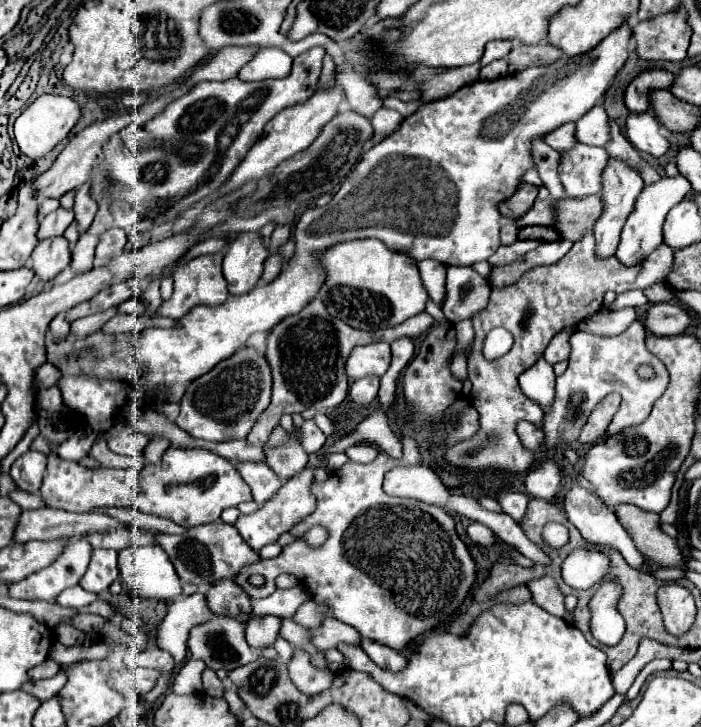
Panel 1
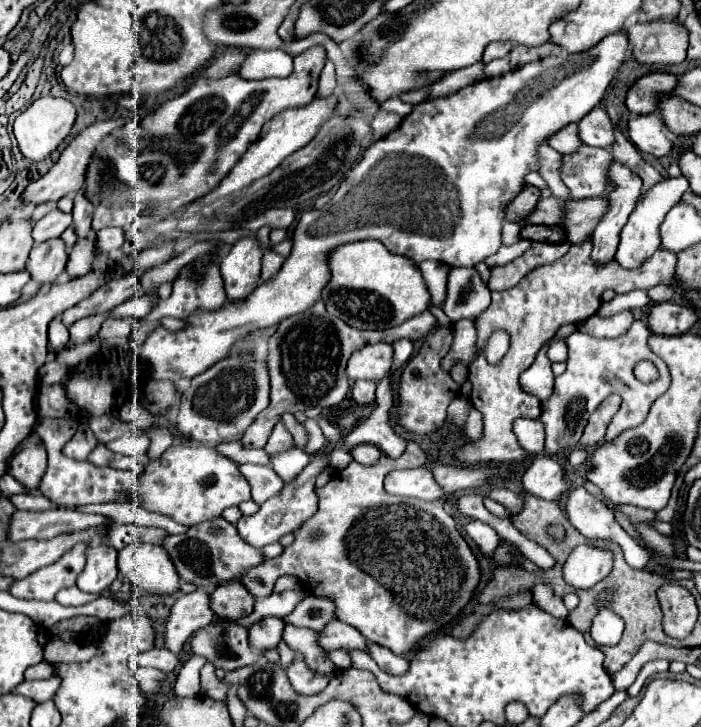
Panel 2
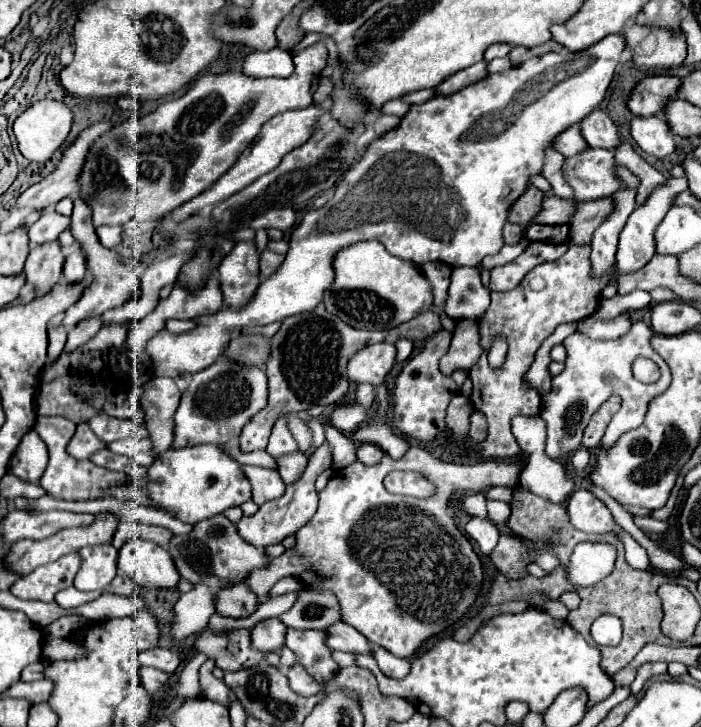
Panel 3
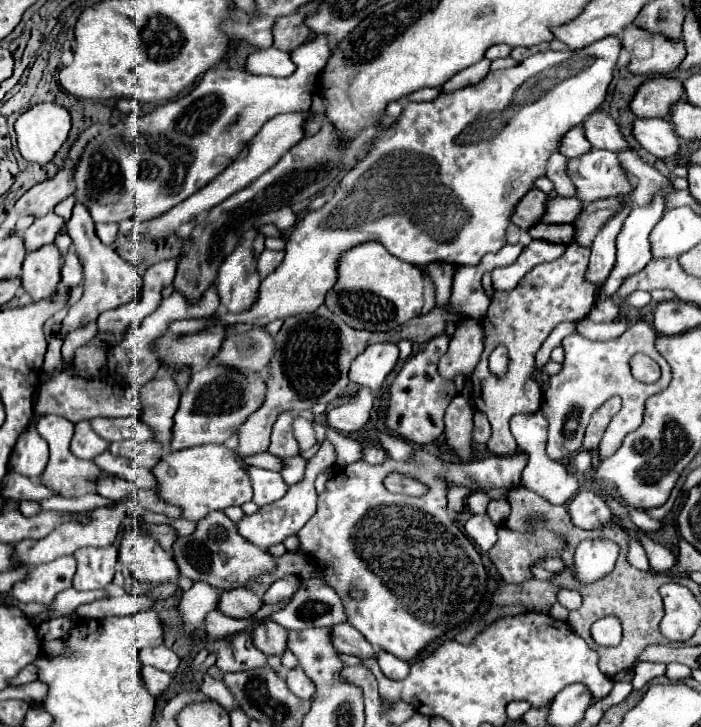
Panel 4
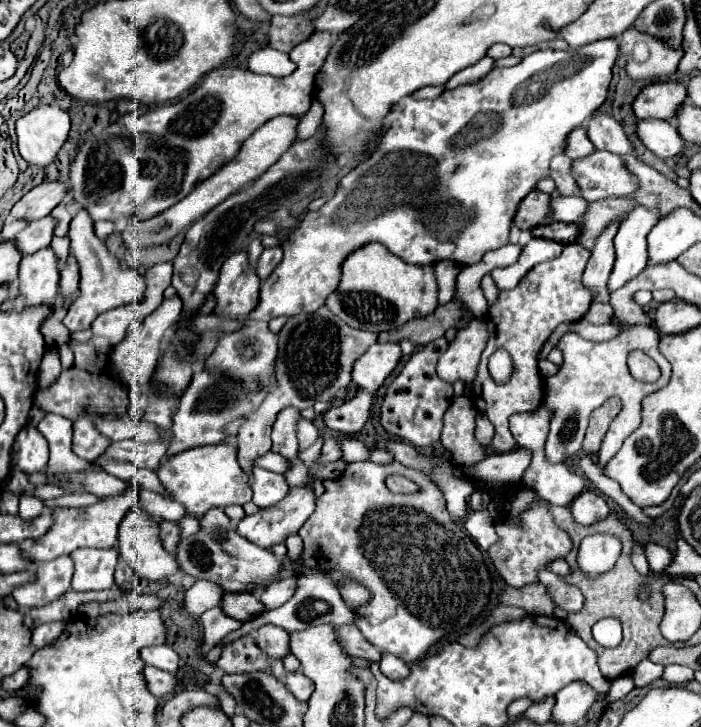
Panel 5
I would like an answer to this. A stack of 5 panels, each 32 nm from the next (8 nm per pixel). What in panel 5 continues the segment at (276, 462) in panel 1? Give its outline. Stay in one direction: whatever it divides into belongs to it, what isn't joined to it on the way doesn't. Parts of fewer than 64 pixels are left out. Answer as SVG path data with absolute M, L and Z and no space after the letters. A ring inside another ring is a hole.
M298 458L292 460L292 468L284 476L286 476L286 480L288 480L290 486L308 486L310 484L308 470L306 470L306 466Z

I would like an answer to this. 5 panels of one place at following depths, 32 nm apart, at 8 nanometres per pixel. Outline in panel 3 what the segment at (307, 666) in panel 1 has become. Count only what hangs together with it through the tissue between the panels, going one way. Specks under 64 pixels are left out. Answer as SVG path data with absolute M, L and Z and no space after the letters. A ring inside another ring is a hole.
M294 664L288 672L286 672L288 684L290 688L298 694L298 696L314 696L320 692L320 684L316 680L312 680L312 676L308 676L308 672L304 672L302 664Z

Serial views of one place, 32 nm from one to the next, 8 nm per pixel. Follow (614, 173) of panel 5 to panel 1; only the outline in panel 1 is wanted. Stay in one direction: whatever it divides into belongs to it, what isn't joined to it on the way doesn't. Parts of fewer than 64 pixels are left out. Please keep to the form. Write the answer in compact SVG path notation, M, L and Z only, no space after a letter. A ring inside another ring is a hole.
M576 144L572 152L562 152L560 180L570 198L584 198L602 192L602 172L610 160L604 148Z

